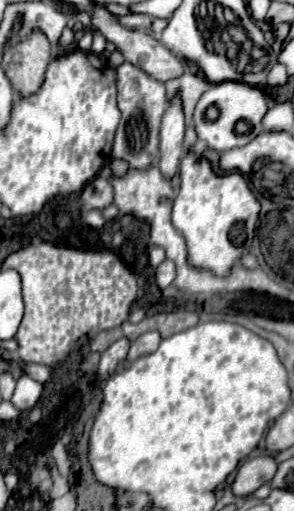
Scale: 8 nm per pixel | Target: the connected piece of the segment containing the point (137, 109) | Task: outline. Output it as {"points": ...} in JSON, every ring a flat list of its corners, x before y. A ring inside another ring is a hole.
{"points":[[122,63,118,67,118,107,122,111,122,119,116,131,112,155,128,161,130,167,144,169,158,155,160,121,162,121,164,109,168,107,166,85,156,81,154,77,148,77,148,73,144,73,142,69,136,69,134,65]]}

